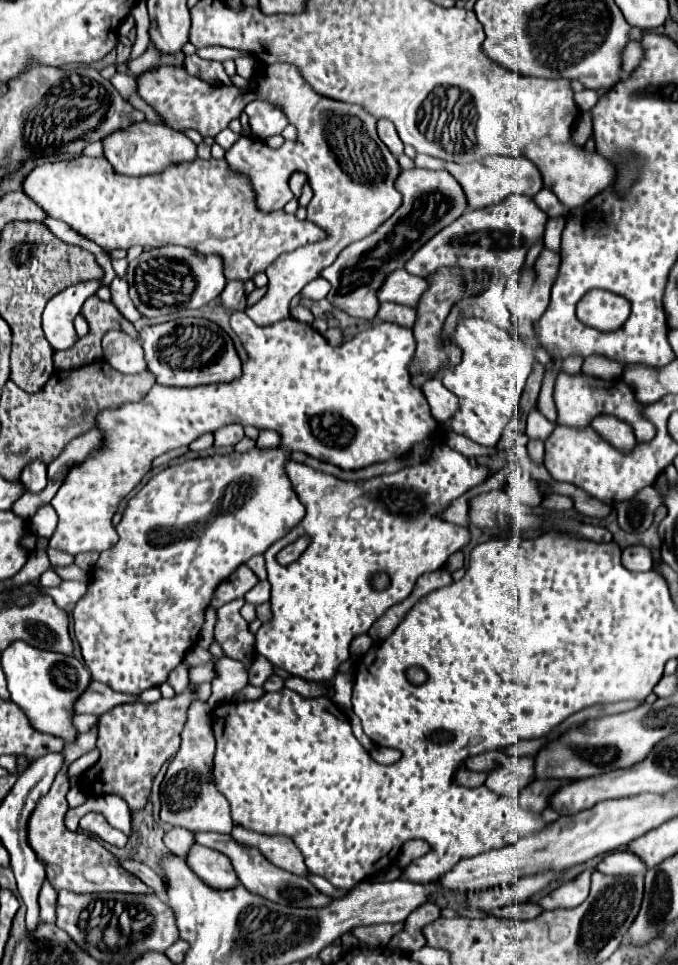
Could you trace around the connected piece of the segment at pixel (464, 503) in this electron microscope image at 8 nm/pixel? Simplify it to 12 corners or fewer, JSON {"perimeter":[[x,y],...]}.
{"perimeter":[[468,493],[454,499],[442,519],[468,527]]}

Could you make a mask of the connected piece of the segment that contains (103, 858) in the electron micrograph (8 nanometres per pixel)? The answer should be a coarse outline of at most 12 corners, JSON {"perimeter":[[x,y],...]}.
{"perimeter":[[66,769],[28,821],[56,889],[150,895],[96,839],[64,827]]}

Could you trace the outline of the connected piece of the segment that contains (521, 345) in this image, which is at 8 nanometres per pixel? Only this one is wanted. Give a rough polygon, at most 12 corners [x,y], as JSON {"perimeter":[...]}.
{"perimeter":[[462,319],[452,433],[494,447],[534,361],[526,339]]}

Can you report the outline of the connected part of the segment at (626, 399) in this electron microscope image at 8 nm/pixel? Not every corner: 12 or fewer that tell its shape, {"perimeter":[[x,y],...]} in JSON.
{"perimeter":[[560,373],[554,387],[558,425],[588,427],[598,415],[628,423],[646,443],[644,419],[622,377]]}

